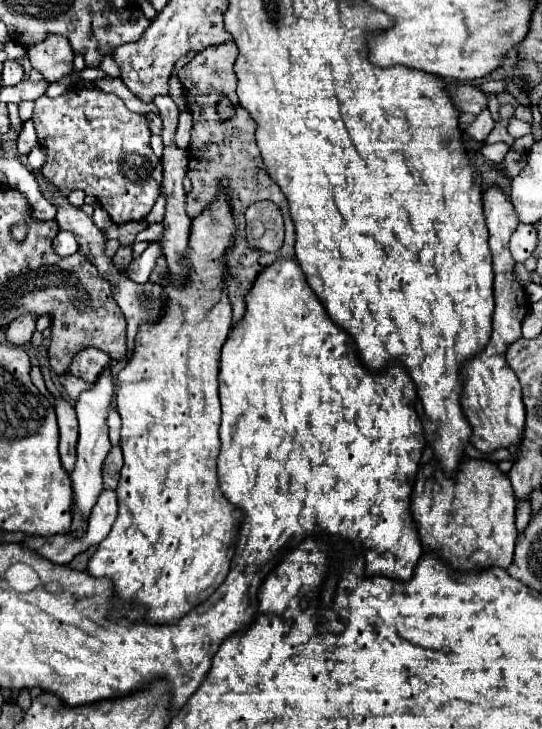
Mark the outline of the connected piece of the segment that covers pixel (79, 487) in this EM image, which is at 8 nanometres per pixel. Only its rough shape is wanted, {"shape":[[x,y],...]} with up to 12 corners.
{"shape":[[110,366],[74,402],[80,422],[70,480],[74,506],[90,516],[112,448],[106,408]]}

